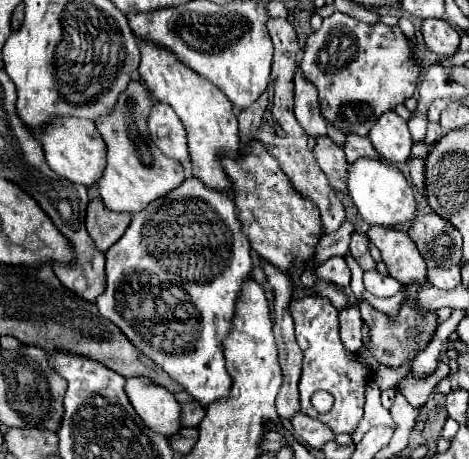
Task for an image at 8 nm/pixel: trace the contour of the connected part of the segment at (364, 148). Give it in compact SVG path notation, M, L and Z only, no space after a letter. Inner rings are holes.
M347 136L347 144L345 144L345 154L347 160L353 164L359 158L371 158L371 160L381 160L381 156L375 152L375 148L371 146L369 138L363 136Z

